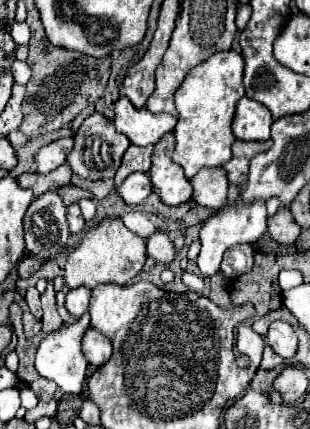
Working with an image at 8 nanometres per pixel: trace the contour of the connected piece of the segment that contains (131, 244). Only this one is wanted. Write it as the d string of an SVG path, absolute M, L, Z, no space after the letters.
M105 219L99 225L91 227L85 233L85 237L81 239L81 243L69 253L69 259L65 265L65 275L63 275L65 285L69 289L73 289L65 297L65 307L71 313L71 317L79 319L87 311L89 295L91 295L89 289L103 285L103 283L127 285L133 277L139 275L145 259L147 259L147 255L145 255L143 237L129 231L121 219Z

